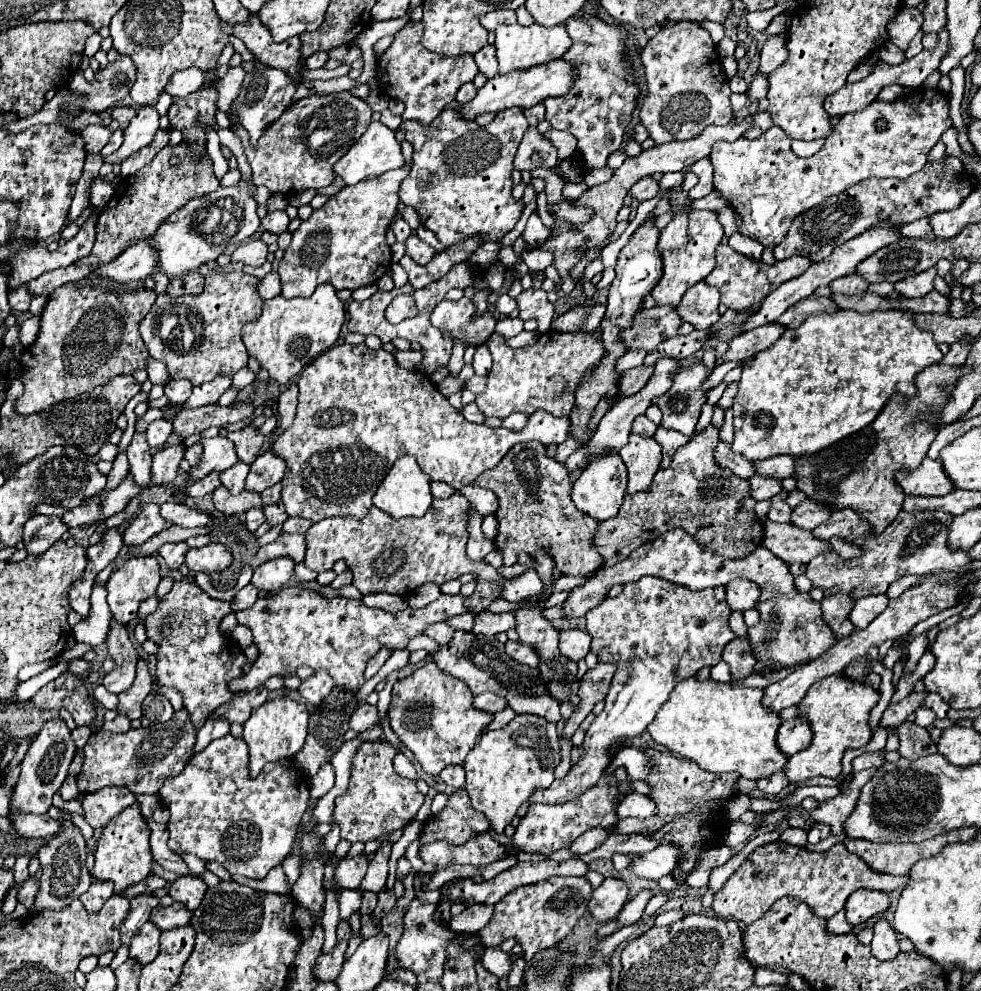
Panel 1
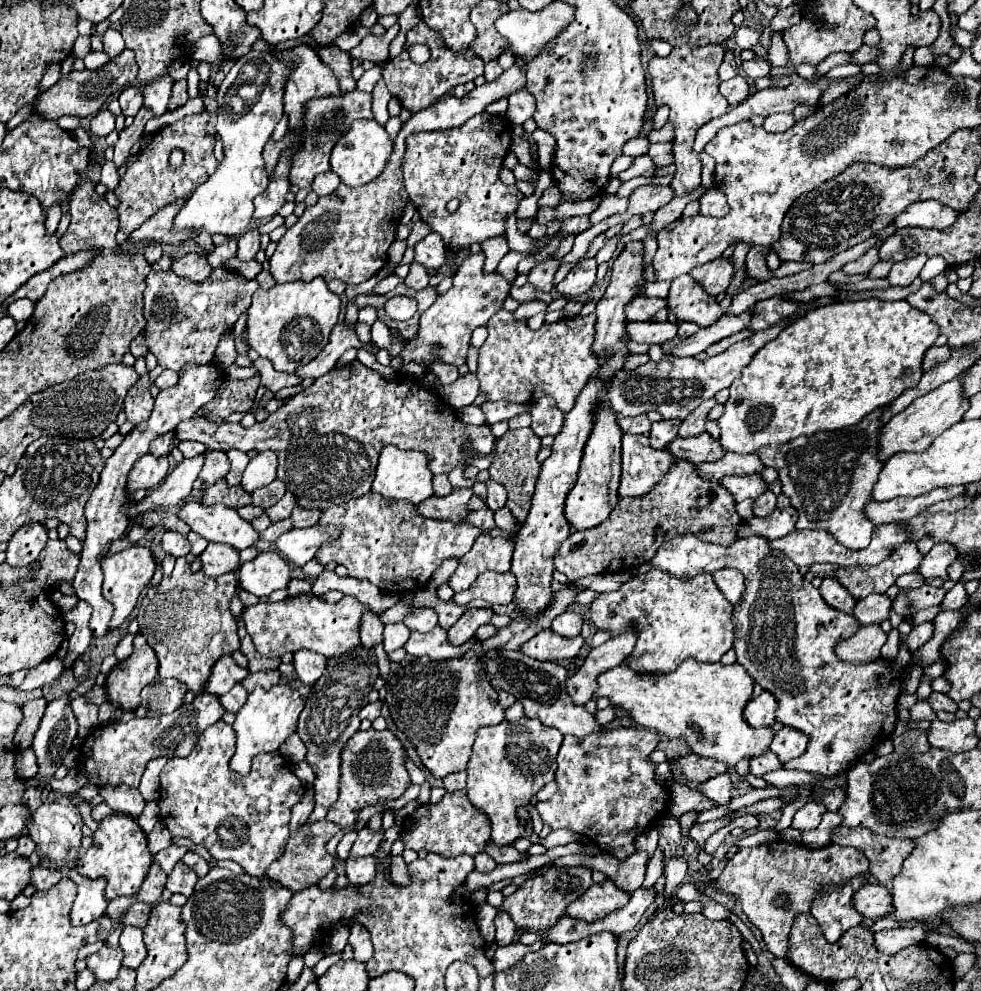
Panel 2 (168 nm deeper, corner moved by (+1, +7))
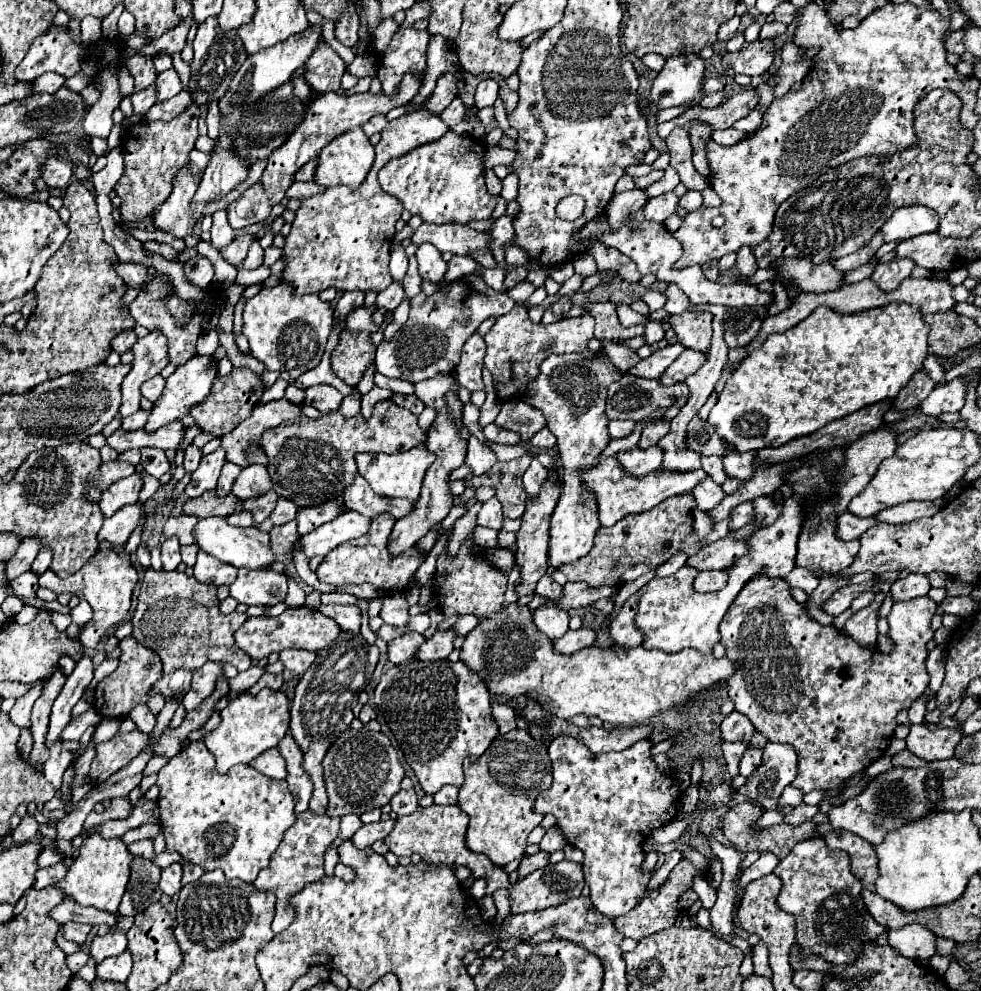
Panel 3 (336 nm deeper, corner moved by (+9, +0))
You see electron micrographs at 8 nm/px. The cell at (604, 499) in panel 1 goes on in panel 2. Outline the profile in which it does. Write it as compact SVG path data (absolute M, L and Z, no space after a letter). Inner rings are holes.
M609 405L597 411L595 427L585 445L581 459L581 469L575 487L569 491L565 501L565 517L573 529L591 529L597 523L605 521L619 501L619 479L621 479L621 427Z

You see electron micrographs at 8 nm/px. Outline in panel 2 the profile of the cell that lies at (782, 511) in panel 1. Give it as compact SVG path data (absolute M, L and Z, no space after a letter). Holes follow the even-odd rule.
M767 489L763 495L759 495L759 497L755 499L753 513L755 513L757 517L767 517L767 515L771 515L771 513L775 511L775 501L777 501L775 493Z

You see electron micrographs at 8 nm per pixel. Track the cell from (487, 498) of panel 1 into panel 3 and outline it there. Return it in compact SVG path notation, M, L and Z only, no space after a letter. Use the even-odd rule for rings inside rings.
M497 498L487 500L479 514L477 514L477 524L485 526L485 528L493 528L493 530L501 530L503 526L503 514L501 514L501 504Z

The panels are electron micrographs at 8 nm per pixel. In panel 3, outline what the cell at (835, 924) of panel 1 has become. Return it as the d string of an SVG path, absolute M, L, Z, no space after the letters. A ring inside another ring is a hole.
M811 838L799 842L775 868L783 888L777 906L795 916L795 944L803 958L815 954L833 966L853 964L863 946L875 942L887 928L877 924L861 898L861 882L851 874L849 856L841 850L829 850L825 840Z

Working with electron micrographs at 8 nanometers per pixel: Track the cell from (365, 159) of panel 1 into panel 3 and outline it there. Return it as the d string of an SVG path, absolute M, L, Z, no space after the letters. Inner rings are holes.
M349 128L349 130L345 130L343 134L339 134L337 138L333 138L333 140L319 152L319 164L317 164L317 168L315 168L313 180L315 180L319 186L325 186L325 188L337 186L337 184L345 184L345 186L349 186L349 188L357 188L357 186L365 180L365 176L367 176L367 172L369 172L373 160L375 160L375 150L373 150L373 146L371 146L369 138L363 134L361 128Z

